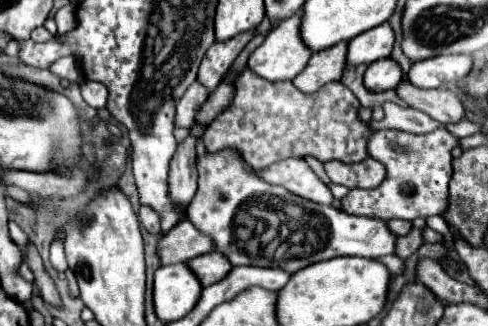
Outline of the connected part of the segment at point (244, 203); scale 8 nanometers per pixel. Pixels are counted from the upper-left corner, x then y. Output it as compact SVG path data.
M236 149L198 159L198 191L188 219L216 243L232 265L274 267L296 273L312 263L342 255L380 259L396 253L396 235L384 219L350 215L332 205L302 199L284 187L270 185L244 169Z

